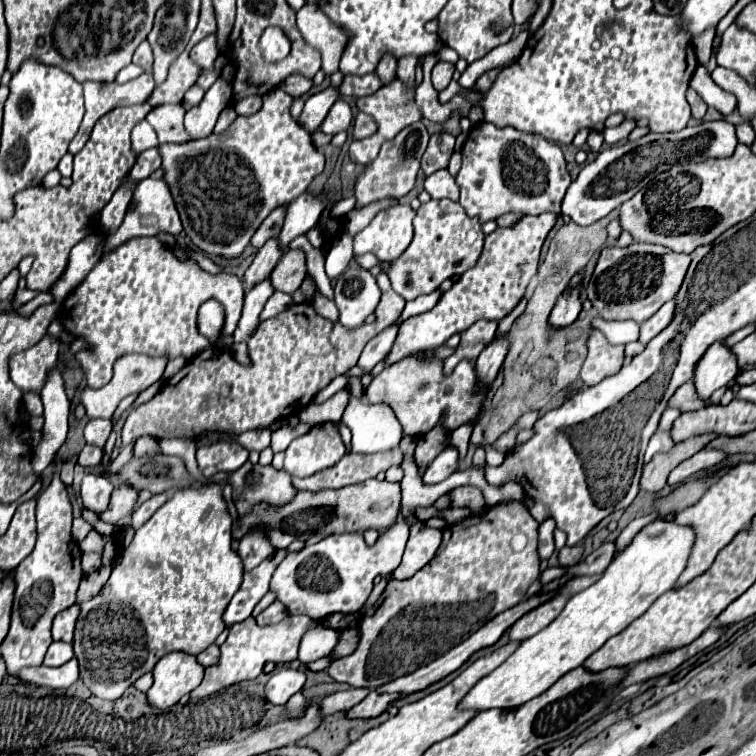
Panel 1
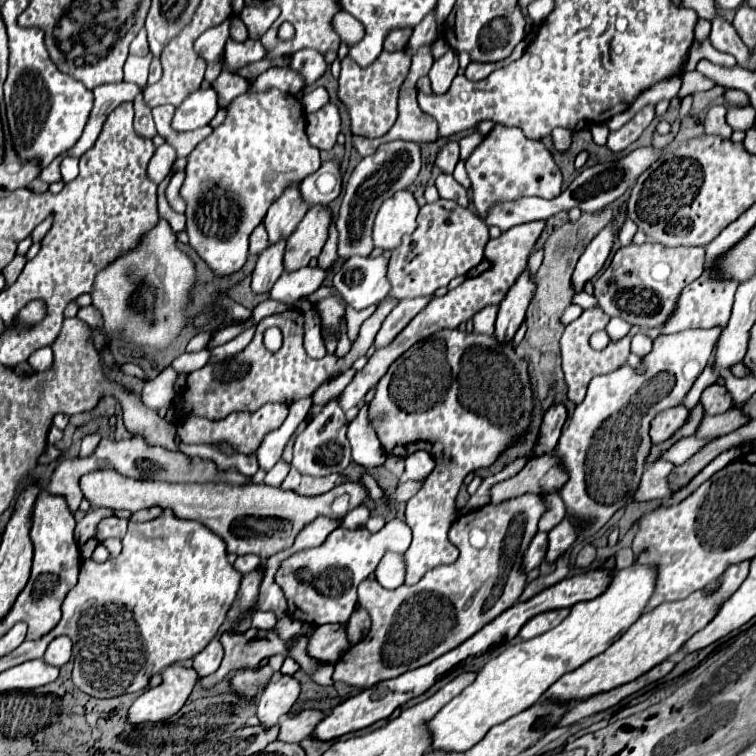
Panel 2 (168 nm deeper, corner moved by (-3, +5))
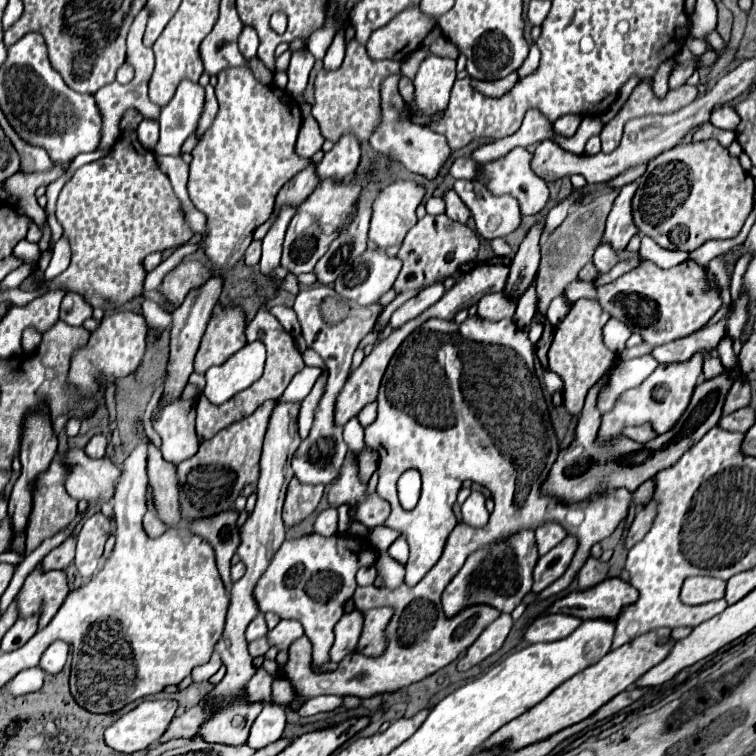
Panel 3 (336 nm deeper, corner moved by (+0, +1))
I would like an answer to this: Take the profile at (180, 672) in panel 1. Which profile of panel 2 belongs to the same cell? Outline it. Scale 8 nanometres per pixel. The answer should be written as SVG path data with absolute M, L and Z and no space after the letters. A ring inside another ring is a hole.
M181 664L169 666L163 670L163 684L157 688L145 690L129 708L127 724L139 726L145 722L167 722L175 716L185 700L189 698L197 674L193 668L183 668Z

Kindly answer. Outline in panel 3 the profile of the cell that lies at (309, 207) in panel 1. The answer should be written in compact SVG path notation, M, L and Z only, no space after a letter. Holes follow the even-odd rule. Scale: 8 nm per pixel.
M342 136L330 152L324 154L322 162L316 164L316 174L322 180L346 180L360 162L360 144L354 136Z

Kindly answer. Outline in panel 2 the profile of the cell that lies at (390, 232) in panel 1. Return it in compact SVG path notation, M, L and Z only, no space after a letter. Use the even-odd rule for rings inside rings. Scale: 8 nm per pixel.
M401 190L387 198L377 212L373 226L373 242L385 250L393 250L401 244L405 234L417 228L419 206L409 190Z

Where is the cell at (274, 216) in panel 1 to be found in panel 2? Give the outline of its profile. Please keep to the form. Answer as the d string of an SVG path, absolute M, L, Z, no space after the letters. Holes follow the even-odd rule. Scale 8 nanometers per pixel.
M259 224L259 226L253 230L253 234L251 234L251 246L249 246L249 252L251 252L251 254L261 254L267 246L269 246L267 230L263 228L263 224Z

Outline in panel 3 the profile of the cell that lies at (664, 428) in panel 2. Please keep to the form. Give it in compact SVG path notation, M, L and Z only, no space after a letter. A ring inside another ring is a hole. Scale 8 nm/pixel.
M642 424L640 428L628 428L628 432L624 432L624 436L628 436L630 440L636 440L640 444L644 444L644 442L652 440L656 436L656 432L654 432L652 424Z

